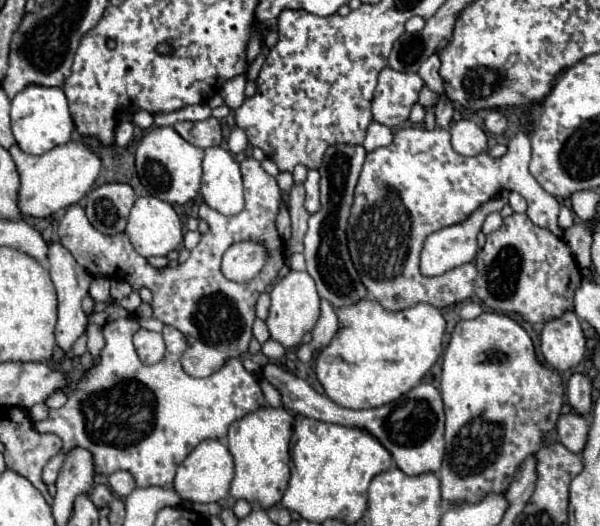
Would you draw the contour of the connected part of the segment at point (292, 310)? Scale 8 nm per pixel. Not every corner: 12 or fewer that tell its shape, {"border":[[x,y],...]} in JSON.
{"border":[[290,270],[270,292],[270,338],[300,346],[320,316],[308,272]]}

